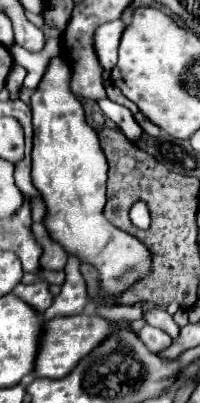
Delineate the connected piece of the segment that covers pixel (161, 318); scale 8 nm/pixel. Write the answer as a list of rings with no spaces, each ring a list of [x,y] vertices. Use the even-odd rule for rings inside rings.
[[[154,307],[152,311],[148,311],[148,313],[144,315],[144,319],[146,319],[150,325],[166,331],[172,339],[176,339],[176,337],[180,335],[180,327],[178,327],[178,325],[174,323],[174,319],[172,319],[164,309],[160,309],[160,307]]]

